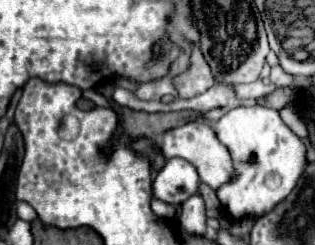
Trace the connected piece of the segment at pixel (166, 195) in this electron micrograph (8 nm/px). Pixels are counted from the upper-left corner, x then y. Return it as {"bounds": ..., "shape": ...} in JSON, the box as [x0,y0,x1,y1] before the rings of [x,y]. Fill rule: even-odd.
{"bounds":[152,158,200,206],"shape":[[[168,158],[154,178],[152,192],[154,198],[178,206],[198,192],[198,184],[200,178],[194,164],[184,158]]]}

